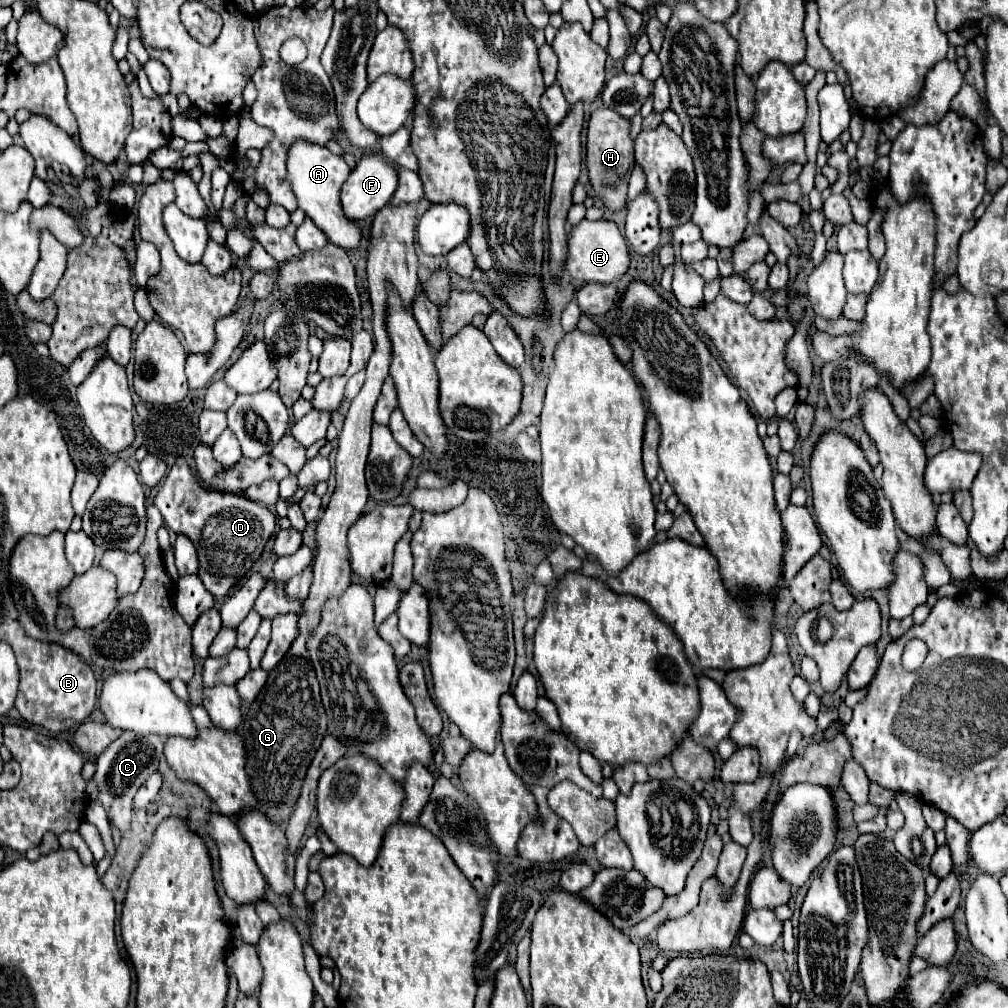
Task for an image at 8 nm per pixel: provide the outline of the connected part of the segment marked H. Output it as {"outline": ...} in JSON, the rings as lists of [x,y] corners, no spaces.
{"outline":[[[598,108],[592,112],[588,122],[586,140],[586,168],[590,176],[590,186],[596,196],[604,202],[606,210],[620,212],[628,202],[628,172],[634,166],[634,142],[628,136],[628,120],[614,110]]]}

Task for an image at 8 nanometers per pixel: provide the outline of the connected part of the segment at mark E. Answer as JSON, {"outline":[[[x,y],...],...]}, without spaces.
{"outline":[[[582,220],[576,226],[572,226],[568,234],[568,254],[566,254],[566,264],[564,268],[568,274],[578,280],[578,282],[600,282],[600,284],[610,284],[622,274],[626,274],[630,264],[628,258],[628,246],[626,240],[622,238],[618,226],[612,220]]]}

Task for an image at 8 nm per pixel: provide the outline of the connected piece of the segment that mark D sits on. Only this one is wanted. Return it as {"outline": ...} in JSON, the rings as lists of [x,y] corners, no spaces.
{"outline":[[[178,458],[176,464],[172,466],[170,474],[166,476],[158,496],[154,498],[154,504],[158,506],[158,510],[164,516],[166,526],[176,532],[176,534],[186,534],[198,552],[198,560],[200,560],[200,568],[198,568],[198,576],[202,578],[206,590],[210,590],[216,598],[226,596],[244,576],[246,572],[252,568],[252,564],[260,558],[266,542],[272,538],[274,530],[276,530],[276,516],[270,508],[258,504],[258,502],[248,502],[246,498],[232,494],[232,492],[220,492],[220,490],[206,490],[202,488],[196,478],[190,472],[190,466],[186,464],[184,458]]]}

